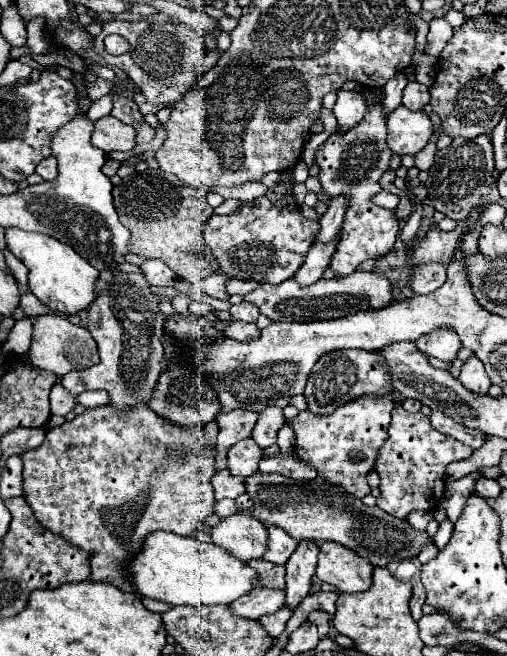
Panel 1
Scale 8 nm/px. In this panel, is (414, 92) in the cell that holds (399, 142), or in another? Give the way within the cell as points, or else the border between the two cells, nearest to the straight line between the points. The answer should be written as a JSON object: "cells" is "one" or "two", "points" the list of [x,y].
{"cells":"two","points":[[402,104],[405,105],[405,107],[408,107],[410,110],[423,110]]}

